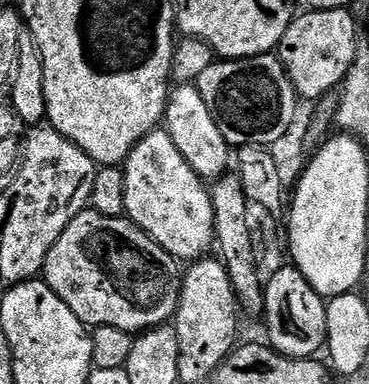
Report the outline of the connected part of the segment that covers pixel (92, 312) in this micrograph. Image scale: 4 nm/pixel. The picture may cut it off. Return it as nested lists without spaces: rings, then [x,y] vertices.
[[[87,207],[50,247],[42,279],[83,325],[118,327],[118,331],[139,335],[175,318],[182,265],[127,216],[107,217]]]

